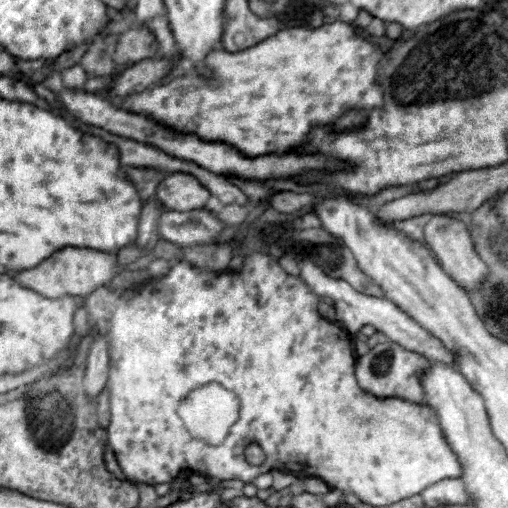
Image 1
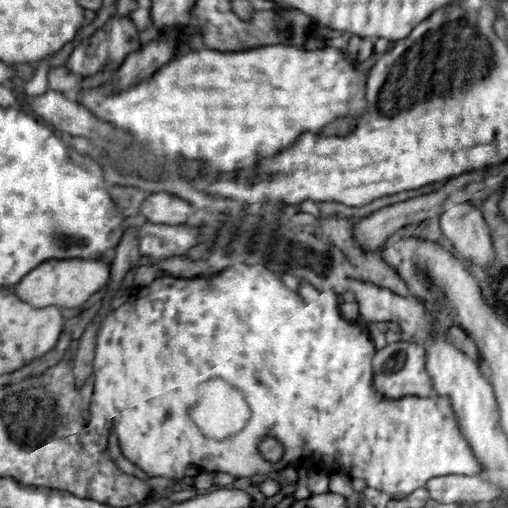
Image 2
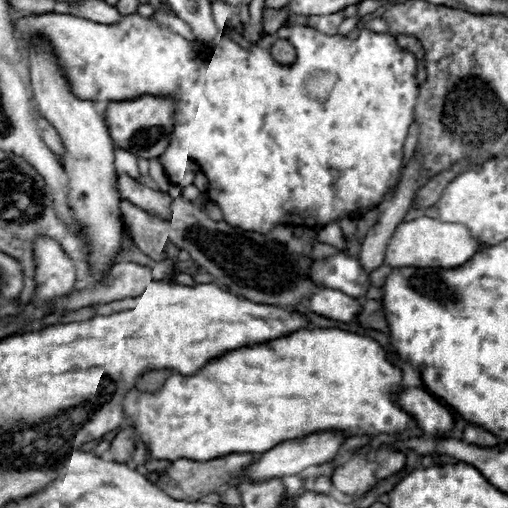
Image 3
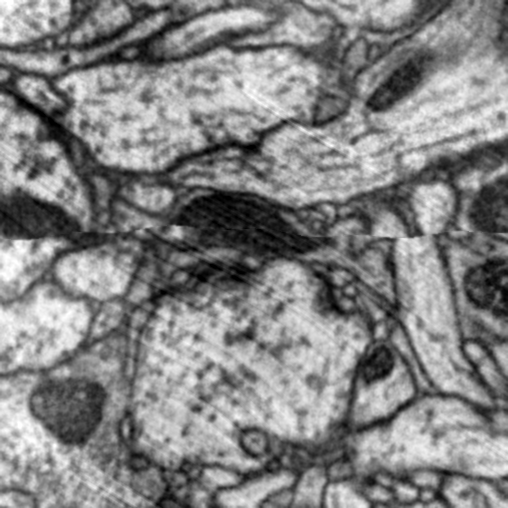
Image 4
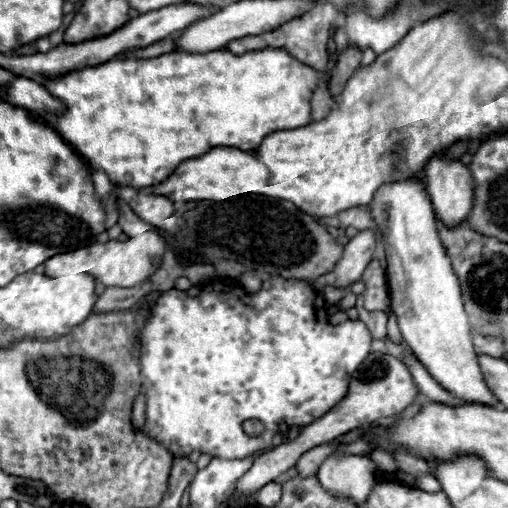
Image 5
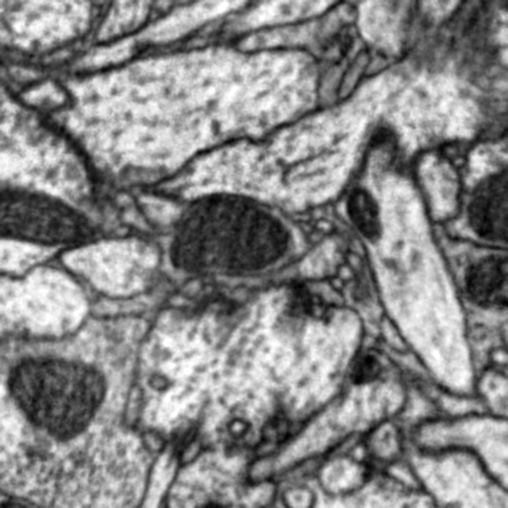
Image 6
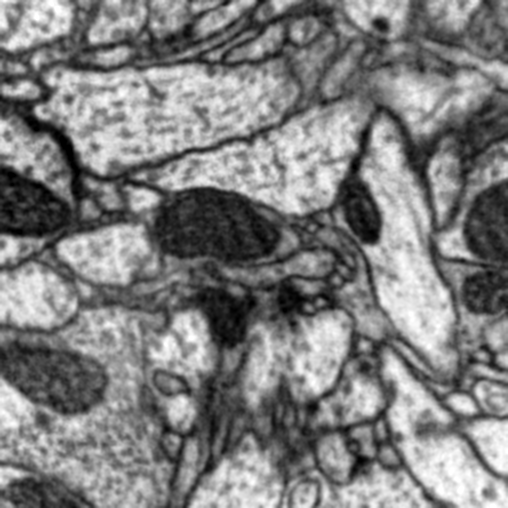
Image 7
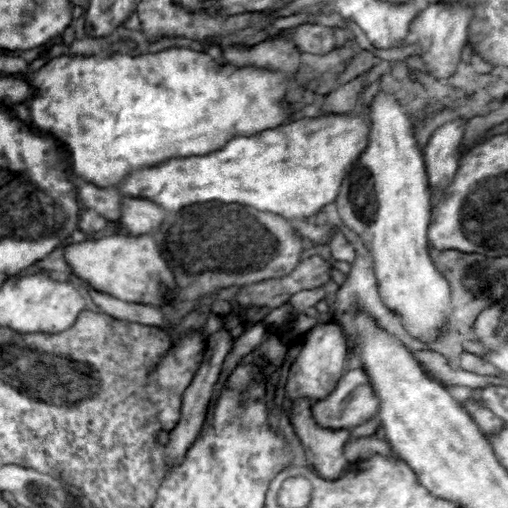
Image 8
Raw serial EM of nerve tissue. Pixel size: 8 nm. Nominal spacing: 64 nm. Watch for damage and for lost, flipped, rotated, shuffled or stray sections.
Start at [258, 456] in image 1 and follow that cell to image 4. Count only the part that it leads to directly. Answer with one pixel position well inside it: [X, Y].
[251, 440]

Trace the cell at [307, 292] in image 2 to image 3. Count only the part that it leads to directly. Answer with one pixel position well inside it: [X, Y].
[155, 200]

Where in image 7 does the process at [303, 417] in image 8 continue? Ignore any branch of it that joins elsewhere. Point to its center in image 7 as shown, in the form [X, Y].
[332, 453]

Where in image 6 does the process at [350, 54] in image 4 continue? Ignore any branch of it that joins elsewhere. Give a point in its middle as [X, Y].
[354, 74]

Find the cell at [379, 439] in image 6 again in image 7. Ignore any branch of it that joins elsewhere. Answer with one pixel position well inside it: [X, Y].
[381, 436]

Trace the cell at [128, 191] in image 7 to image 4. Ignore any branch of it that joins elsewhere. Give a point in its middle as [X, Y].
[153, 198]

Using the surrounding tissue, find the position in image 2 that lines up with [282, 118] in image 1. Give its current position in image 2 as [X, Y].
[275, 132]

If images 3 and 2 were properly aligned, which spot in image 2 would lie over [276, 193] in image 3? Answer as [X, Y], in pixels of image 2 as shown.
[221, 306]

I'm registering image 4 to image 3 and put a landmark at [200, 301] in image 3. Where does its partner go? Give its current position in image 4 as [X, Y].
[295, 187]

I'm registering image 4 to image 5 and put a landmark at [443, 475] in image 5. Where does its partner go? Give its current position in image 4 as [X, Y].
[435, 476]

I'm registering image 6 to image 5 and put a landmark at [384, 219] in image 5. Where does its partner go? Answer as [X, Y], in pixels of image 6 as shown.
[363, 216]

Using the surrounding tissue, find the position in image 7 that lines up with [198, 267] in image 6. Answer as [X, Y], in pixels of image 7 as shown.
[188, 250]

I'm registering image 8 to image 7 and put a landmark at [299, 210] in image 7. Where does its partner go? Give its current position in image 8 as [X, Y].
[307, 208]

